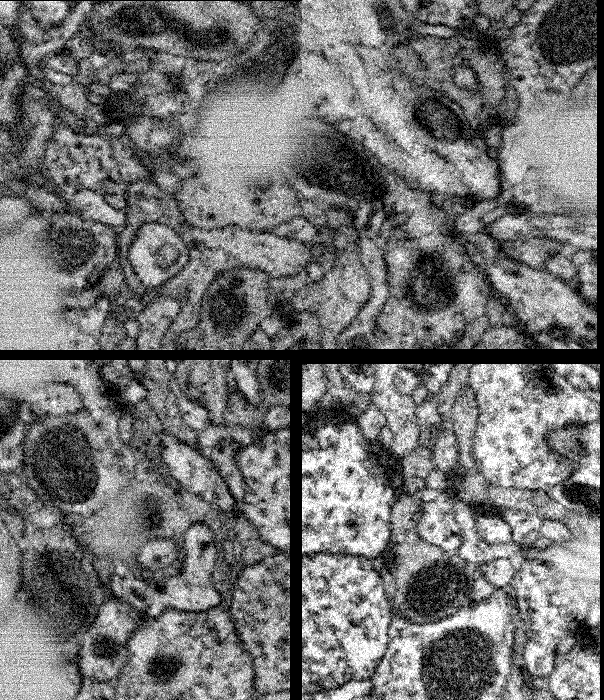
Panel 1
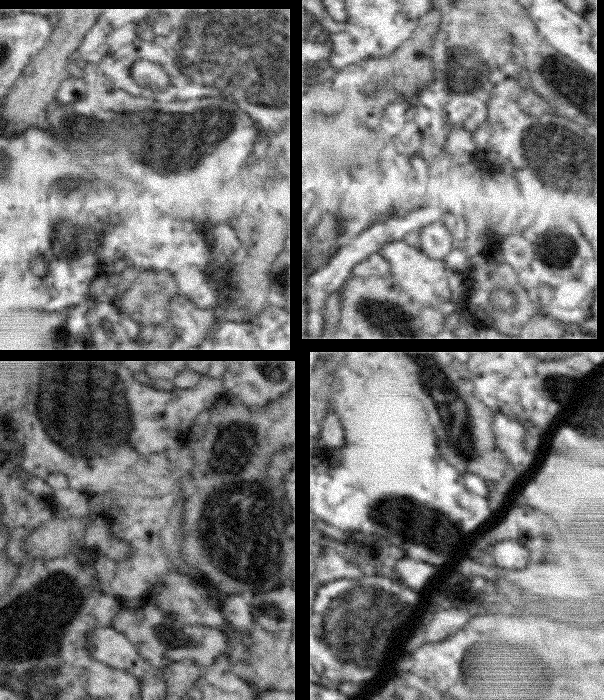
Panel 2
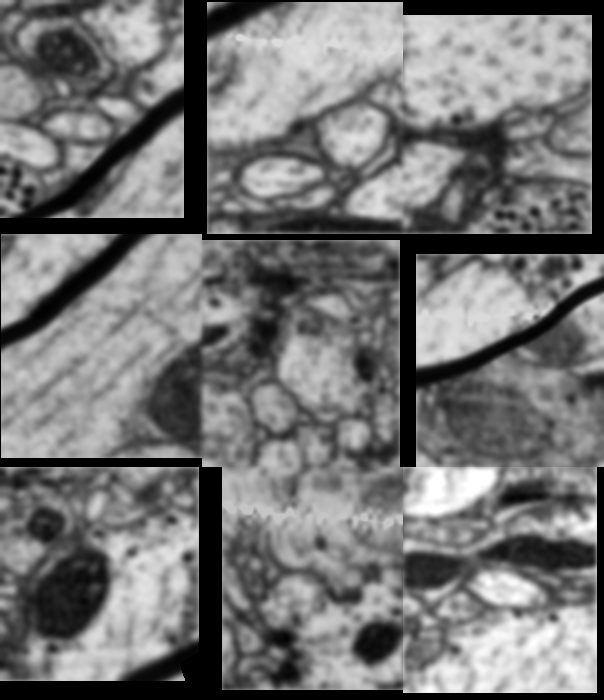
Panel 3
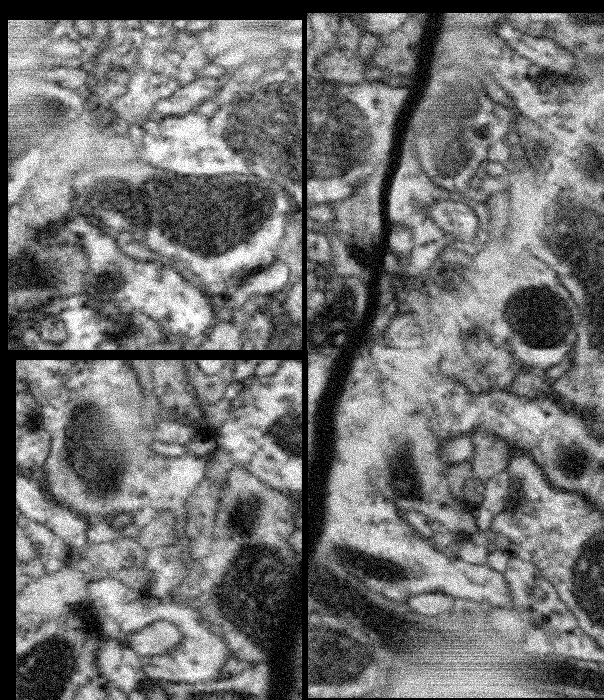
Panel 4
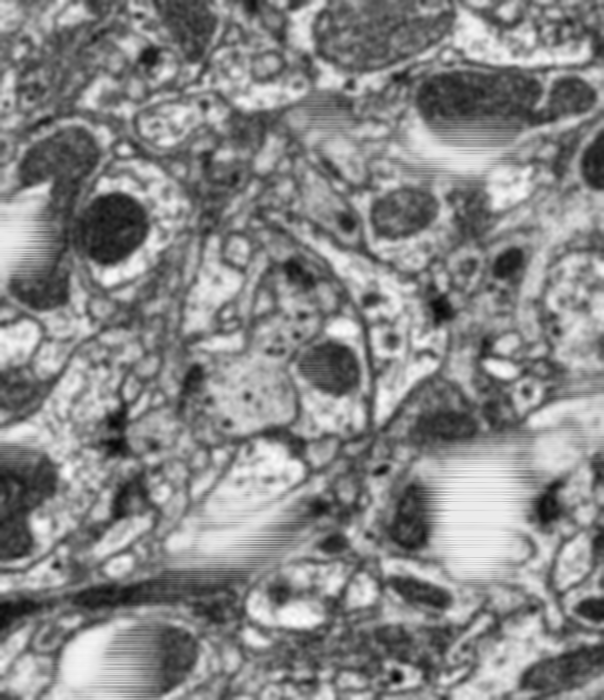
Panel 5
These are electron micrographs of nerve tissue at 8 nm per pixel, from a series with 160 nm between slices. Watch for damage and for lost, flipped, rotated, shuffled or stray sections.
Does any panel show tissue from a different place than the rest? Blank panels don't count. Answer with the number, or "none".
3

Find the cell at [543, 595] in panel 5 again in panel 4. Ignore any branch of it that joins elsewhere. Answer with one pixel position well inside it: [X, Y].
[203, 654]

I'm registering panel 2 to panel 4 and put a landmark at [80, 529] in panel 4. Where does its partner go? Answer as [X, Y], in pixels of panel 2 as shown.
[68, 471]

